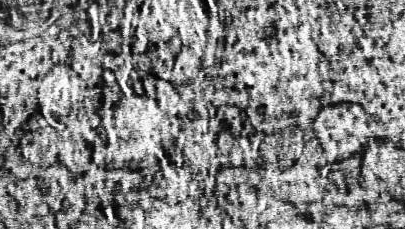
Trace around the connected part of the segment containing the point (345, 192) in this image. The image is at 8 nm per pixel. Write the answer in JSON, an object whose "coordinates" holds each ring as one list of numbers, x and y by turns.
{"coordinates":[[373,136,355,156,349,156,347,160,339,160,327,166,327,188,323,198,323,204,327,208,353,206,359,200,359,170,363,166,363,156,371,142]]}

